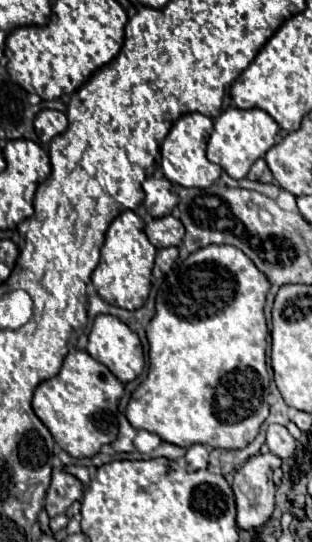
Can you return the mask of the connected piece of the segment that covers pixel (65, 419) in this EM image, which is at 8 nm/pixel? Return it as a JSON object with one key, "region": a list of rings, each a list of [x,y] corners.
{"region":[[[71,350],[59,374],[35,388],[33,410],[67,454],[85,458],[95,456],[103,444],[111,444],[117,438],[117,400],[121,396],[123,384],[107,366],[91,358],[85,350]]]}

